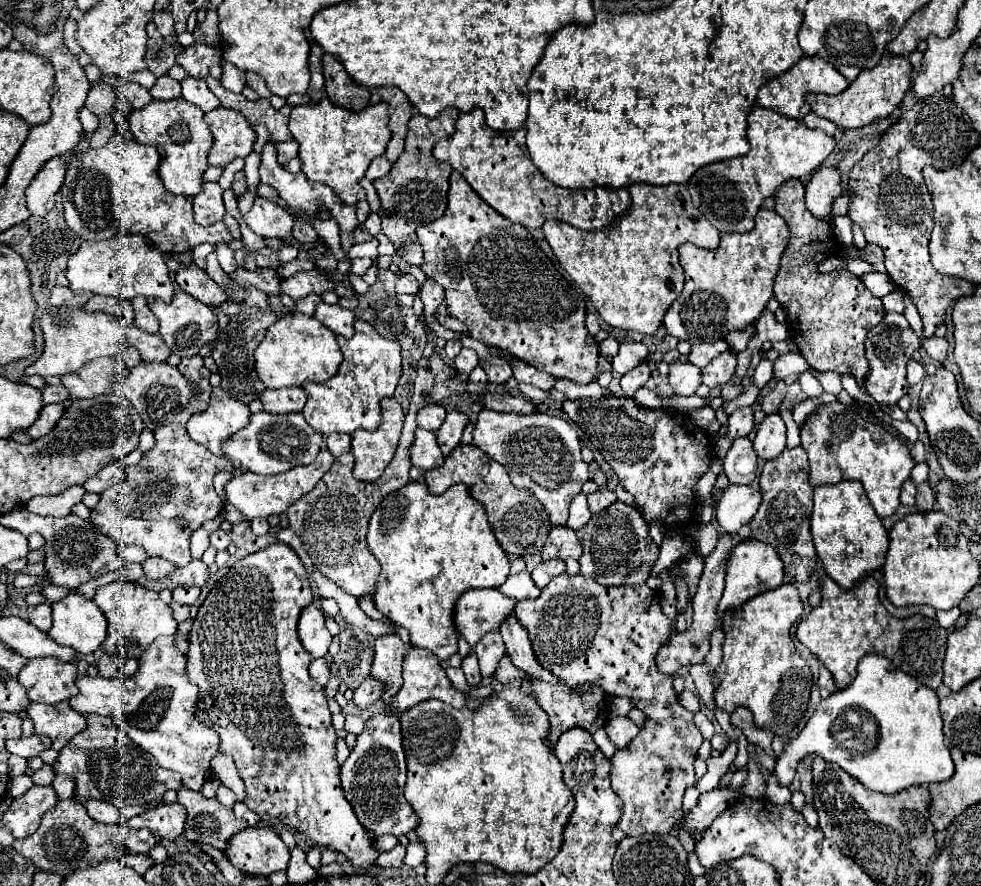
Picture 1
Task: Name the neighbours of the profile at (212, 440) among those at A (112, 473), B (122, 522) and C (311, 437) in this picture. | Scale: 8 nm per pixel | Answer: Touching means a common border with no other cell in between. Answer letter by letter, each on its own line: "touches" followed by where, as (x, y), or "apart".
A: apart
B: touches (195, 440)
C: touches (233, 434)

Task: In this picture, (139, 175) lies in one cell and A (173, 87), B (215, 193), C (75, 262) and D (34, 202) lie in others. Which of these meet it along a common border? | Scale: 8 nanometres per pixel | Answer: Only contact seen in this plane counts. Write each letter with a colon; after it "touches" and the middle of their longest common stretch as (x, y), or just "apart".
A: apart
B: touches (197, 222)
C: touches (130, 234)
D: touches (65, 174)

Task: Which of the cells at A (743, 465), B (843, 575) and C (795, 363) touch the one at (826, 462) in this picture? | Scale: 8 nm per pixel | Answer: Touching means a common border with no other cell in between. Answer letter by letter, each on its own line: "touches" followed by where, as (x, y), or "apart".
A: apart
B: touches (864, 492)
C: apart

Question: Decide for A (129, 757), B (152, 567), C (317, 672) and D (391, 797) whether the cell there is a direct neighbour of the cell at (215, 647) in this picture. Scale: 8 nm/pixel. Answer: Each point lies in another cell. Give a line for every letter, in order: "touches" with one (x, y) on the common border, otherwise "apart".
A: apart
B: apart
C: touches (312, 677)
D: touches (349, 802)

